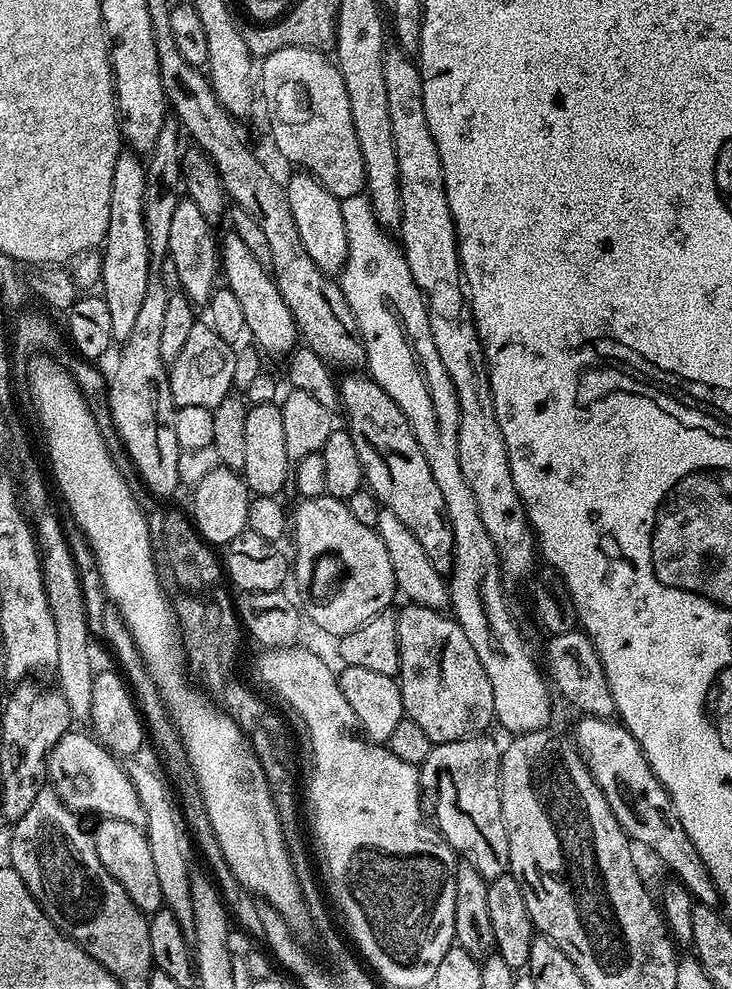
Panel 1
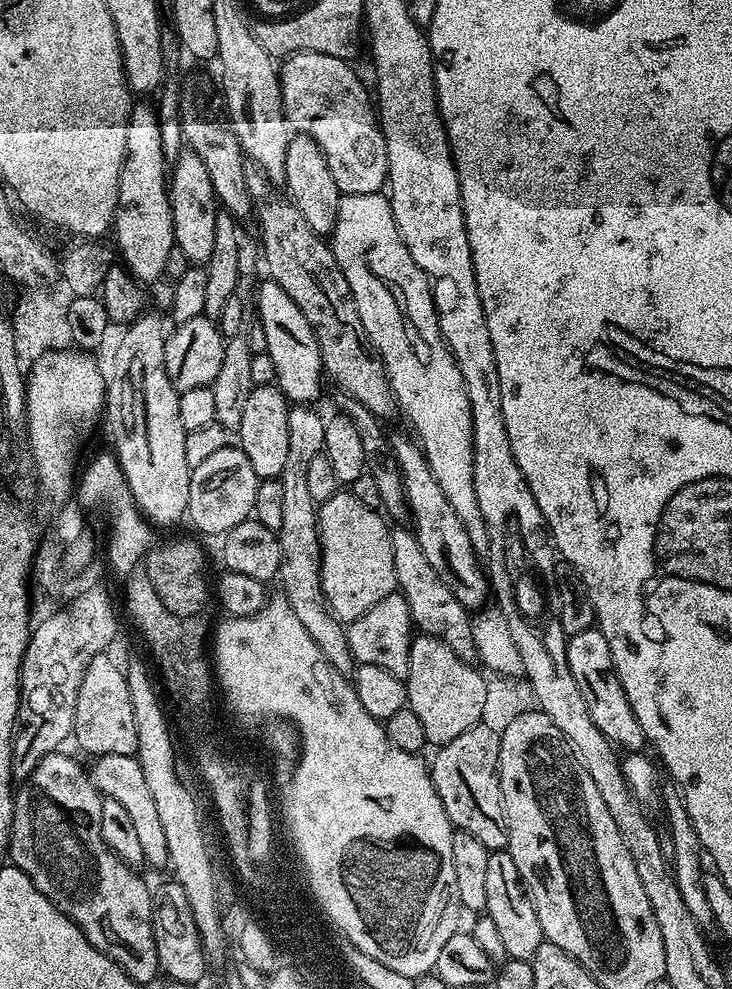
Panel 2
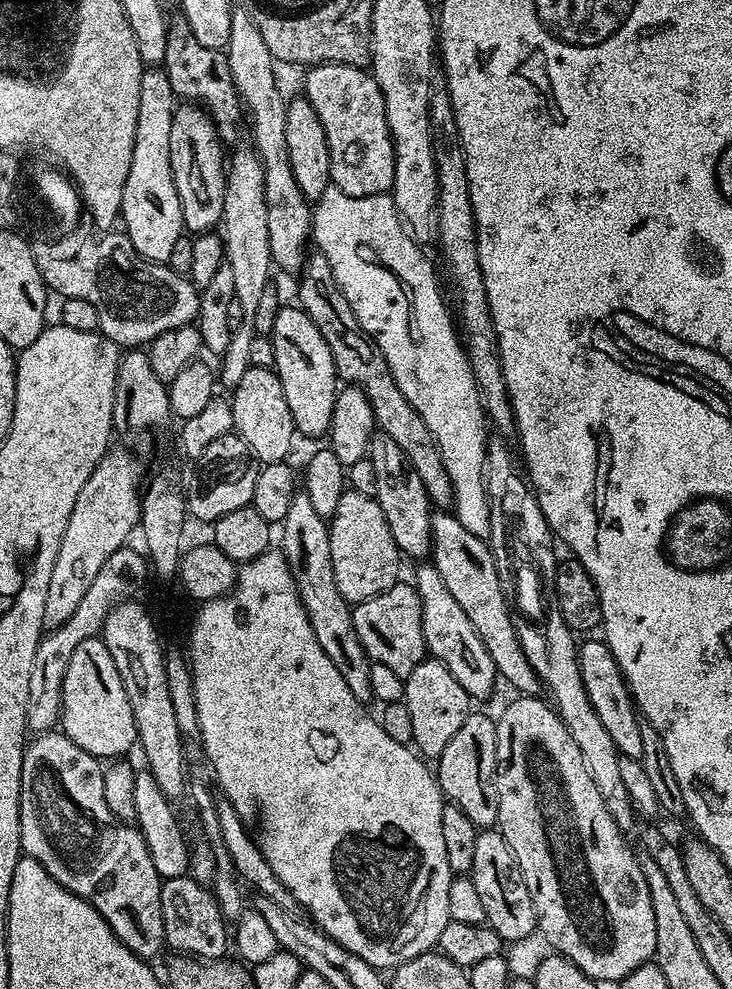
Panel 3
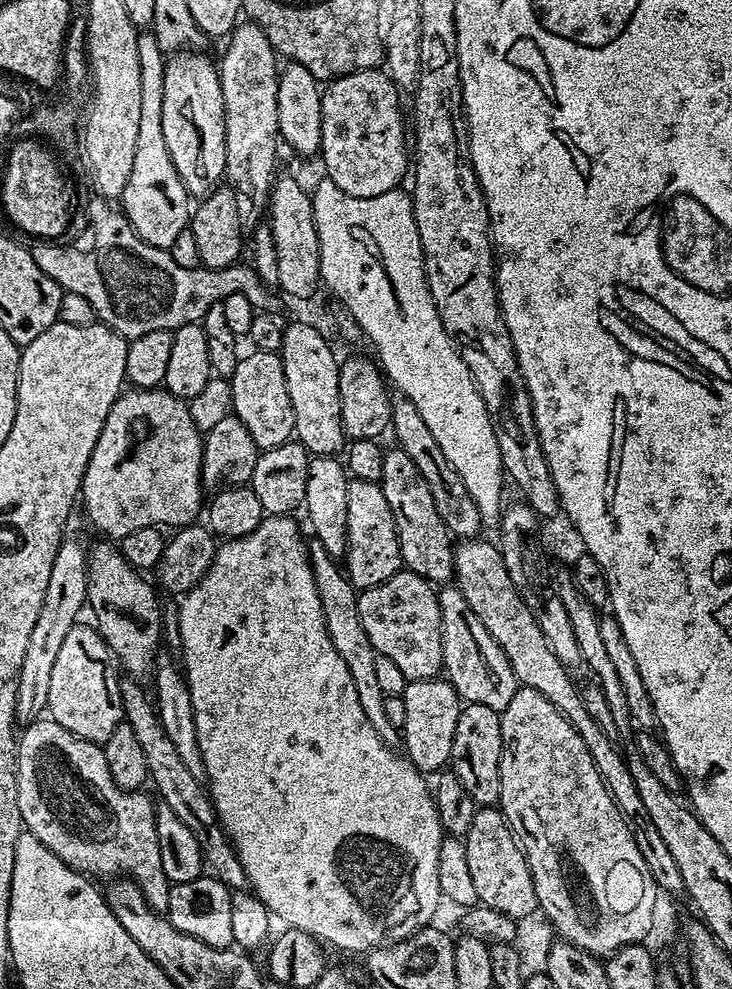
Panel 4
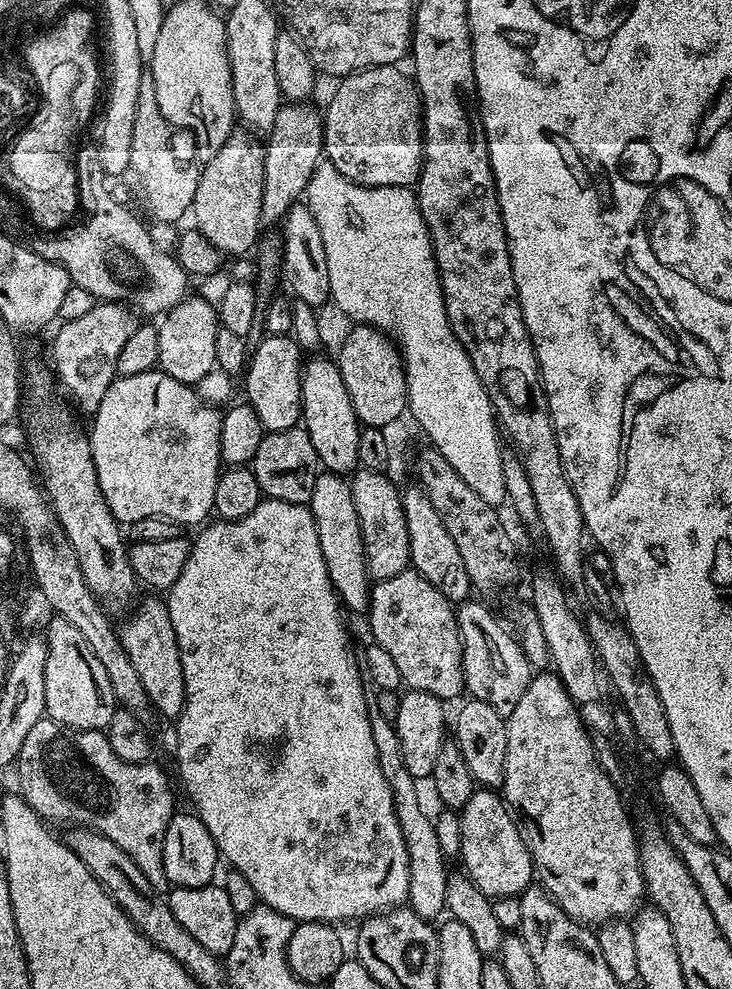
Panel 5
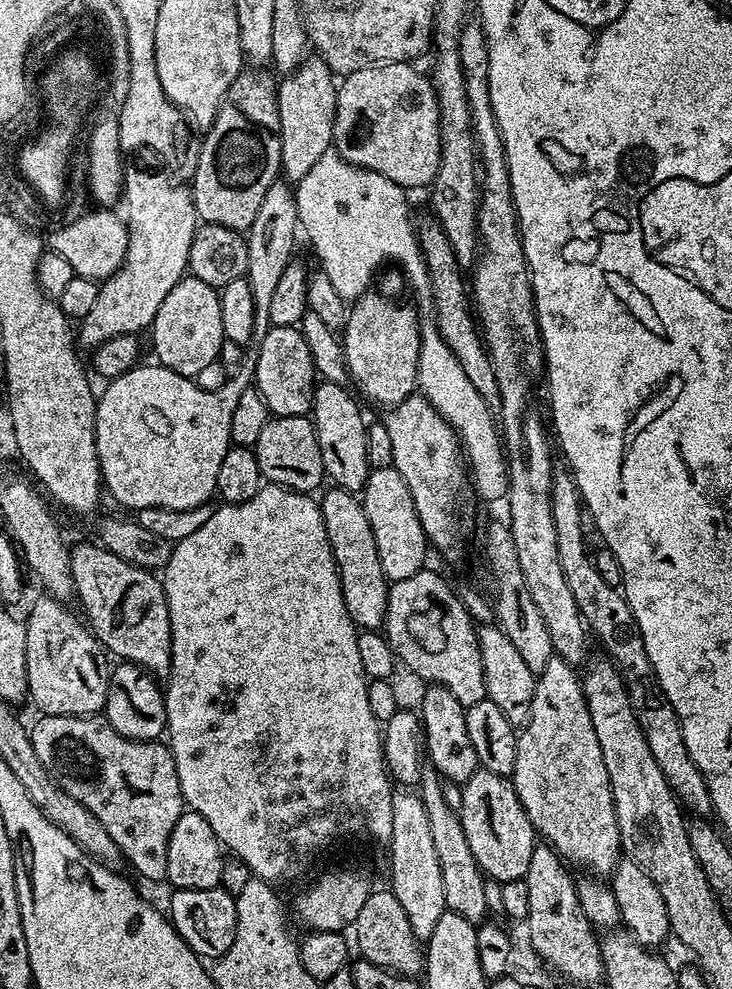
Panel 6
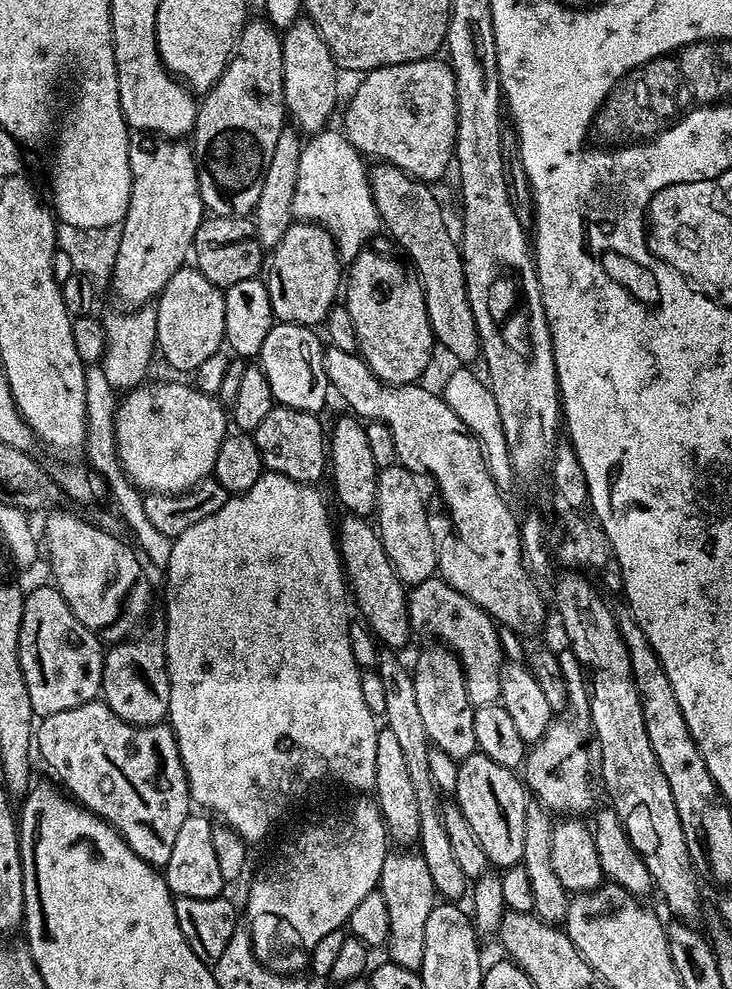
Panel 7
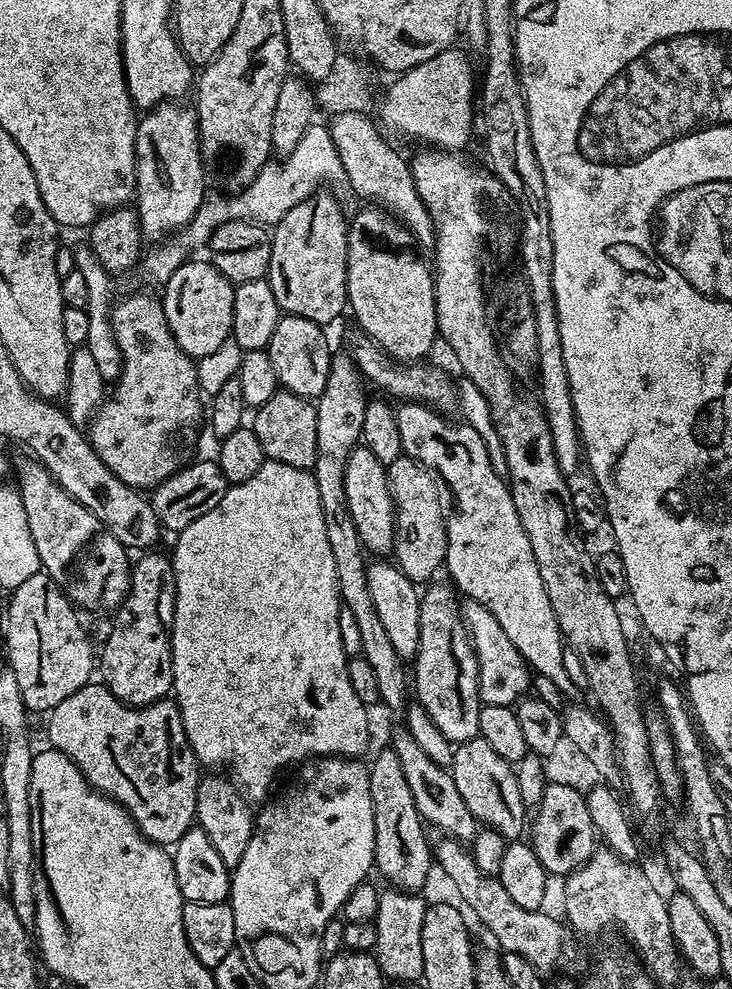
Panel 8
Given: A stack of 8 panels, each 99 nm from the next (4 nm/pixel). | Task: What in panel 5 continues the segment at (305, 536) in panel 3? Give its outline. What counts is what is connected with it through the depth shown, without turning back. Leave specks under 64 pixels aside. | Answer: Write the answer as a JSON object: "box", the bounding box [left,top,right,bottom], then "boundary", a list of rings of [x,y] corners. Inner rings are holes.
{"box":[369,711,449,921],"boundary":[[[369,711],[370,734],[374,734],[374,750],[378,750],[378,766],[382,766],[382,774],[386,778],[386,786],[390,786],[390,794],[394,798],[394,808],[400,829],[404,834],[406,850],[410,858],[410,890],[407,903],[412,911],[417,912],[423,920],[435,921],[439,912],[446,908],[446,886],[449,869],[444,869],[446,858],[442,854],[442,846],[438,846],[438,834],[433,817],[428,817],[426,809],[420,805],[420,792],[416,789],[417,777],[406,770],[406,762],[402,759],[402,742],[398,742],[396,725],[393,721],[382,718],[378,711]]]}

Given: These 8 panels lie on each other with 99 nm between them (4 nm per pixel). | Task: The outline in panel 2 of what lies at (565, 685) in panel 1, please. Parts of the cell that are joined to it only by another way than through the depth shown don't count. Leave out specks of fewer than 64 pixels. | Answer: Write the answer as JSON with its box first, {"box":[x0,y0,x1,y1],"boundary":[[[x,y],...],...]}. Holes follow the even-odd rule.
{"box":[564,626,645,754],"boundary":[[[593,626],[582,630],[582,634],[567,637],[564,645],[566,662],[574,682],[578,682],[578,690],[582,693],[582,702],[586,702],[586,710],[590,710],[590,718],[594,718],[594,726],[606,734],[606,738],[617,749],[628,754],[636,754],[645,747],[644,731],[638,718],[634,718],[634,710],[630,706],[630,698],[626,698],[626,690],[622,690],[622,682],[616,673],[616,667],[610,654],[610,642],[601,634],[599,627]]]}

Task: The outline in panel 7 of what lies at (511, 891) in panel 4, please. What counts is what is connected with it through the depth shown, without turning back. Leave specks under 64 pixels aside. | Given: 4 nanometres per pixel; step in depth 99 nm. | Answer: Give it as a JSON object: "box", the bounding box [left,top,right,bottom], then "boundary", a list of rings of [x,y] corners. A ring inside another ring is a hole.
{"box":[454,751,530,870],"boundary":[[[475,751],[465,760],[459,761],[456,768],[456,796],[454,803],[466,814],[474,838],[486,850],[489,865],[503,870],[521,863],[523,858],[523,831],[526,827],[526,806],[530,793],[521,777],[513,769],[498,766]]]}

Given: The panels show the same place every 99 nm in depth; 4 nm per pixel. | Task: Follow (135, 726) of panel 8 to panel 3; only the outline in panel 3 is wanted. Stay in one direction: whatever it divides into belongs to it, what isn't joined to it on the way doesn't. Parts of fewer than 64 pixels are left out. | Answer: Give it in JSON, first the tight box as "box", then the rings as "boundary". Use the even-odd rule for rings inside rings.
{"box":[20,730,165,962],"boundary":[[[49,730],[39,733],[36,741],[29,743],[24,749],[22,758],[22,782],[20,783],[20,846],[23,855],[40,861],[40,865],[57,880],[67,892],[88,900],[94,910],[107,922],[110,930],[141,961],[148,962],[165,947],[164,927],[162,926],[162,906],[160,905],[160,885],[162,877],[154,870],[154,858],[150,858],[150,850],[142,838],[140,829],[124,822],[113,823],[113,828],[104,828],[100,837],[92,844],[92,861],[88,868],[84,864],[68,864],[68,860],[60,851],[63,848],[76,848],[80,844],[80,836],[88,832],[84,825],[84,816],[76,809],[72,796],[68,791],[72,788],[72,771],[80,772],[94,764],[90,754],[77,750],[74,742],[65,736],[63,731]]]}

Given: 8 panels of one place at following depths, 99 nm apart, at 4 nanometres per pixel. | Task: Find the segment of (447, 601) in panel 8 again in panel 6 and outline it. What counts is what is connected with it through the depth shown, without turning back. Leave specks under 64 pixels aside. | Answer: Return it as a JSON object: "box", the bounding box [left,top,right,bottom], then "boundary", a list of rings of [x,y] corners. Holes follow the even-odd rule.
{"box":[418,684,480,786],"boundary":[[[428,684],[425,689],[418,715],[424,730],[427,763],[432,764],[436,773],[449,785],[462,786],[480,768],[478,754],[474,754],[474,745],[471,744],[470,733],[466,730],[466,710],[462,702],[458,702],[458,698],[450,694],[450,690],[437,684]]]}

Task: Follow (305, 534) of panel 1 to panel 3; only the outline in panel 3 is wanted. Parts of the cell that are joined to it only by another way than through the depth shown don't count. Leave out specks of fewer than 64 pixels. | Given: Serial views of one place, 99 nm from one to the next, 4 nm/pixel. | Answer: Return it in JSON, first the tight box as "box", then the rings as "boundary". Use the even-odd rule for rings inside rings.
{"box":[328,490,402,605],"boundary":[[[345,490],[330,517],[328,537],[334,582],[338,582],[338,590],[349,605],[374,598],[374,594],[382,594],[382,590],[401,579],[402,553],[394,542],[394,534],[390,534],[390,526],[386,526],[386,514],[382,514],[382,506],[378,506],[375,496]]]}

